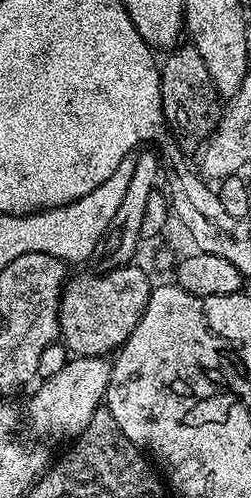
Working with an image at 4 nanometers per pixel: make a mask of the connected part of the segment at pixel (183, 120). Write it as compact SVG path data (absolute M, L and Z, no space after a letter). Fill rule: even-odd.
M177 45L168 52L166 59L160 64L161 69L161 113L182 149L193 153L204 144L217 129L217 122L223 114L223 100L218 95L211 81L211 73L207 73L207 65L203 65L203 57L199 57L197 48L192 45Z

